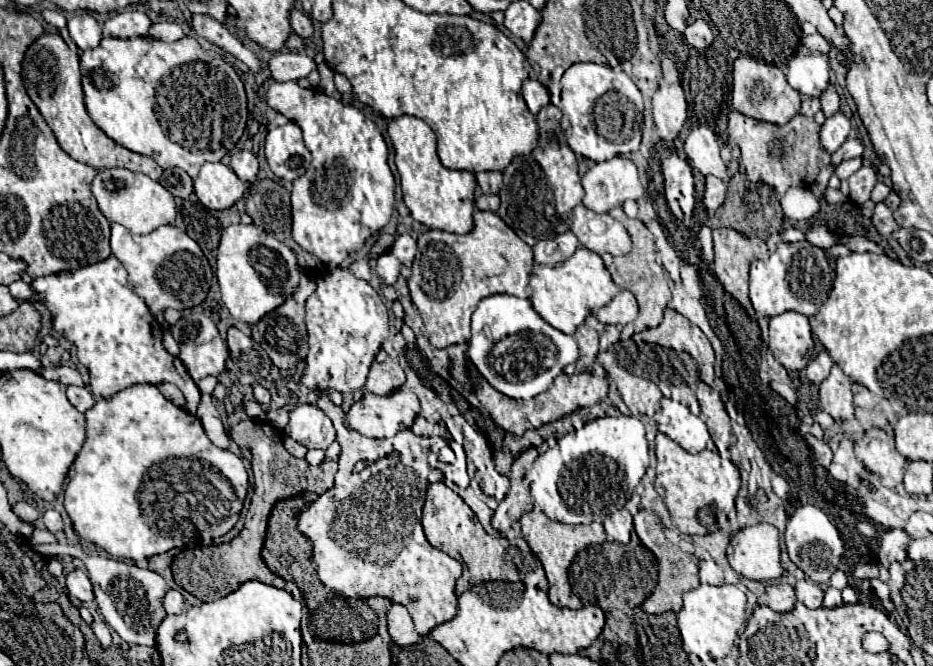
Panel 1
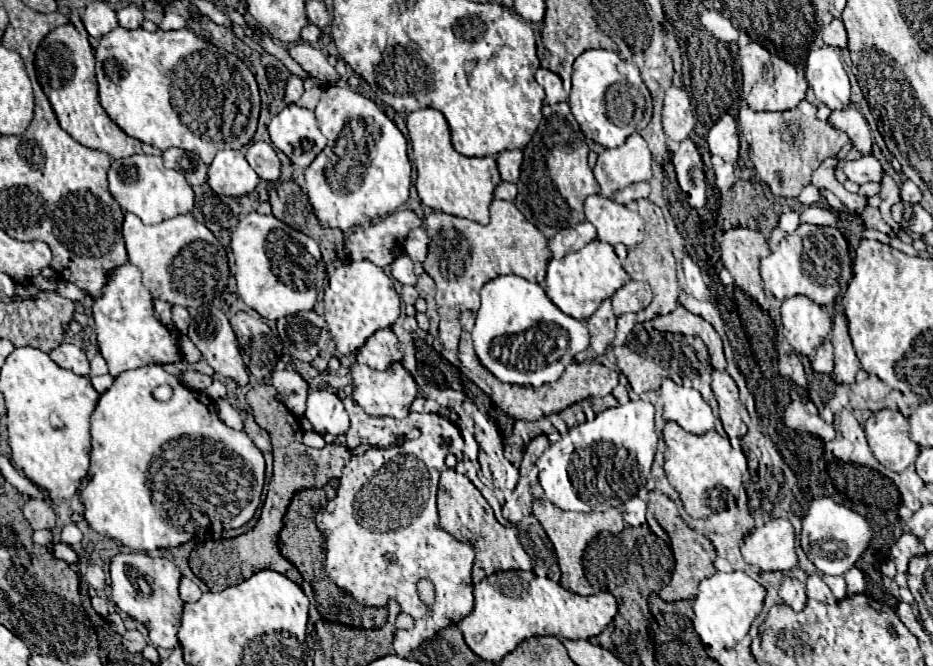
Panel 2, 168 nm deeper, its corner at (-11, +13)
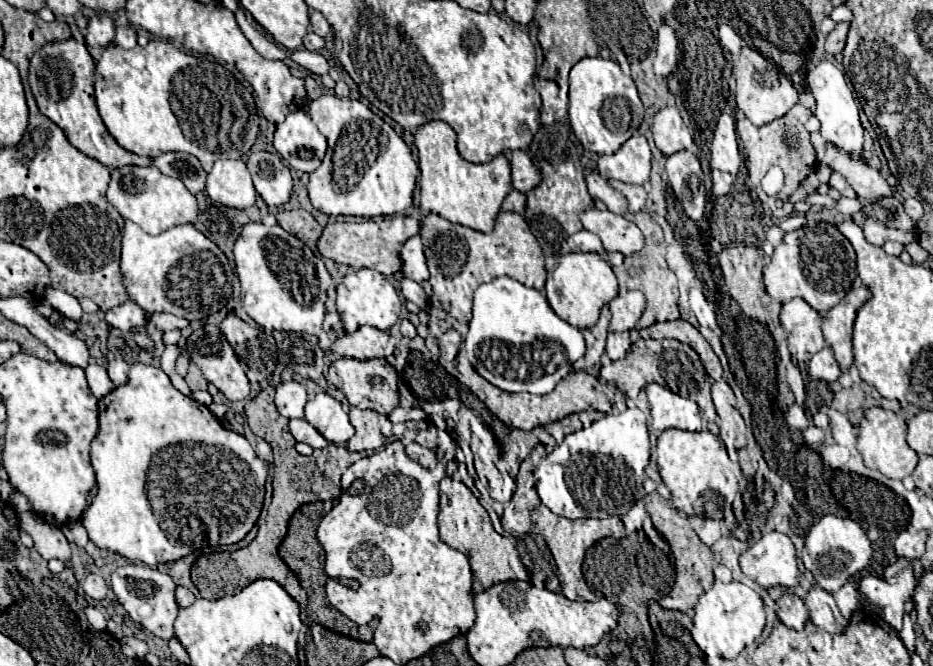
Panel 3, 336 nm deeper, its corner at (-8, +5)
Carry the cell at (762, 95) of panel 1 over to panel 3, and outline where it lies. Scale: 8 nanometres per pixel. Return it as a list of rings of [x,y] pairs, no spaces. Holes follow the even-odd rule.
[[[743,46],[739,60],[735,62],[732,69],[732,77],[737,83],[737,108],[755,124],[763,126],[769,124],[781,116],[785,116],[795,104],[797,104],[797,90],[793,88],[791,80],[781,74],[781,70],[767,62],[757,50]]]

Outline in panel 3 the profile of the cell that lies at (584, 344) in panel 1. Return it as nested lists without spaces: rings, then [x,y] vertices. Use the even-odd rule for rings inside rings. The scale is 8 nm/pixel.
[[[605,306],[601,310],[601,318],[595,326],[585,328],[583,336],[587,342],[587,352],[585,352],[585,366],[593,366],[601,360],[601,356],[605,354],[605,344],[607,344],[607,334],[609,334],[609,320],[611,320],[611,312],[609,306]]]

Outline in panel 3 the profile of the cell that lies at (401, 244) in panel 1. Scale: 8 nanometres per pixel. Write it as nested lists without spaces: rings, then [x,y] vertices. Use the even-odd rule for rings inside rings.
[[[413,236],[405,242],[405,246],[401,250],[401,262],[403,262],[403,274],[407,278],[411,278],[415,282],[423,282],[429,278],[421,236]]]

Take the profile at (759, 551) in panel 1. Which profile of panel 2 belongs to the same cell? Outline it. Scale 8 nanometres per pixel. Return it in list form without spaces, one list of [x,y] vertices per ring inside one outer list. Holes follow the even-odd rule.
[[[776,518],[746,536],[742,556],[760,572],[788,572],[798,566],[794,548],[792,524],[784,518]]]

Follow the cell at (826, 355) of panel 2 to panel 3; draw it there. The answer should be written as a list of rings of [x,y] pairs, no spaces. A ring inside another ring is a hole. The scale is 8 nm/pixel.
[[[825,346],[821,352],[817,352],[809,362],[809,376],[817,380],[825,380],[827,384],[835,382],[841,376],[841,370],[835,362],[835,356],[829,346]]]

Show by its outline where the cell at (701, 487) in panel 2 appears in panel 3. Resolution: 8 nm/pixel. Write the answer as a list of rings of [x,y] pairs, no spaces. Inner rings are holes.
[[[669,428],[659,434],[657,442],[657,464],[665,486],[671,490],[673,504],[687,516],[715,518],[733,522],[735,516],[729,512],[729,504],[738,492],[741,474],[731,462],[725,444],[711,432],[687,432]]]

